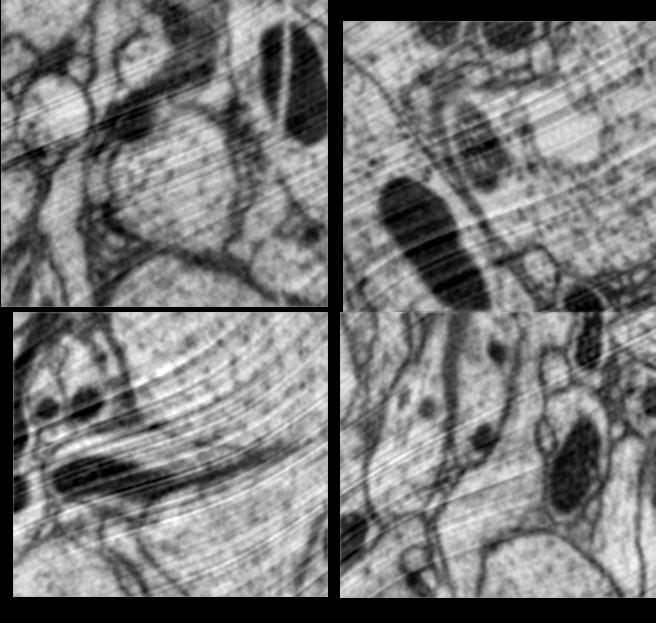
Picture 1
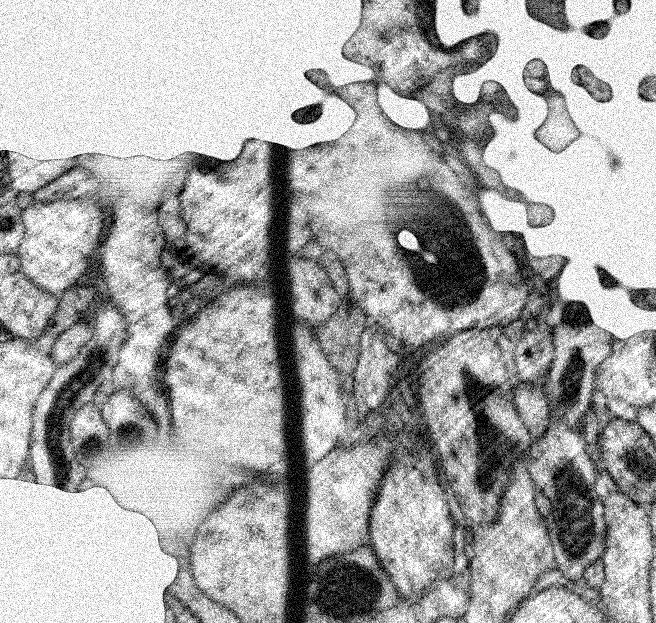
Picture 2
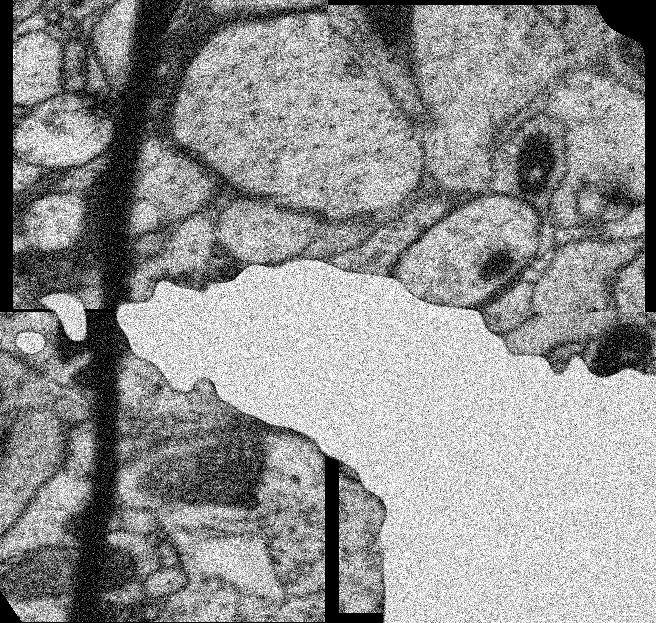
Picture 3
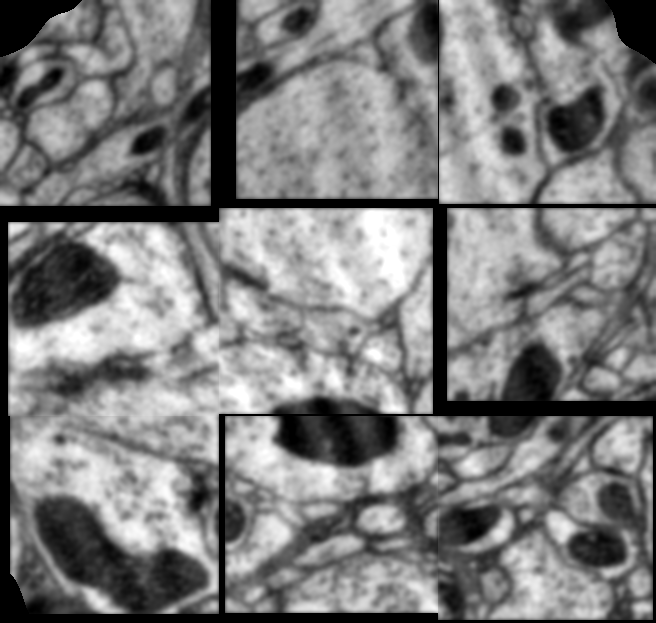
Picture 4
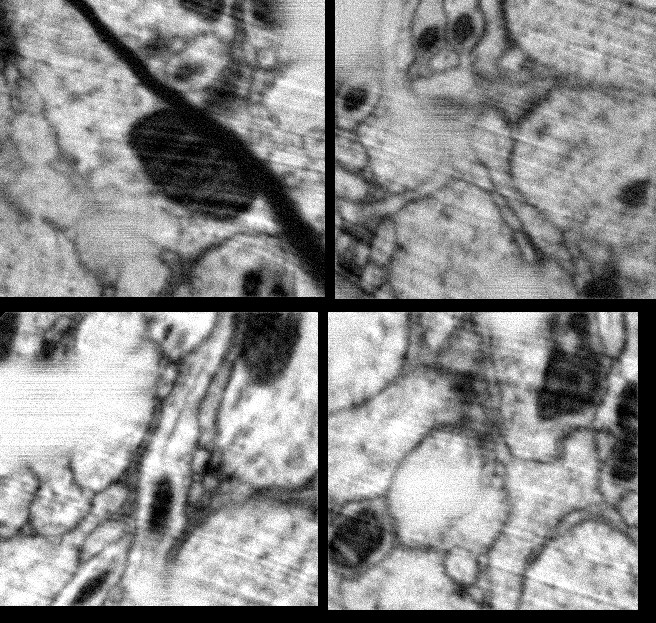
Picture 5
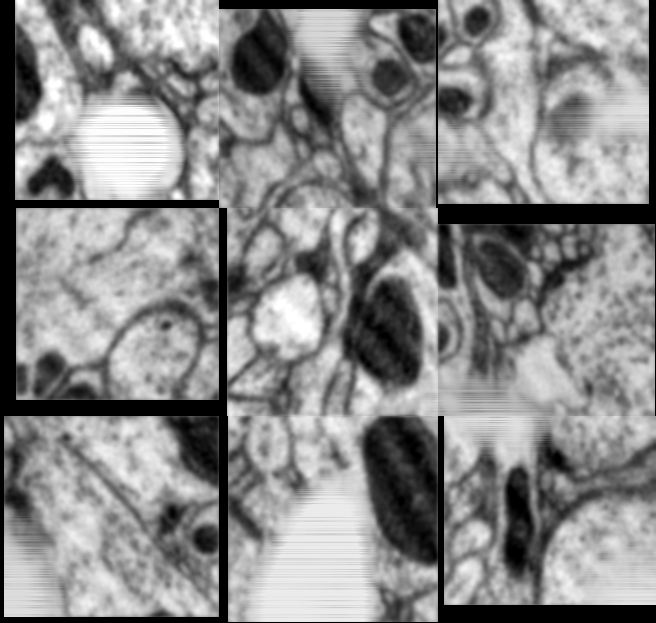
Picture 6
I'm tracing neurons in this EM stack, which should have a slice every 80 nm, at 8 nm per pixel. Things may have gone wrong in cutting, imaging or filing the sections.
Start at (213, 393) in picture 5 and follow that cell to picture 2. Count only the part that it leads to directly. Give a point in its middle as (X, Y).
(173, 225)

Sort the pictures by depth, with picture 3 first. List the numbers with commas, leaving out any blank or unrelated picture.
3, 1, 2, 5, 6, 4

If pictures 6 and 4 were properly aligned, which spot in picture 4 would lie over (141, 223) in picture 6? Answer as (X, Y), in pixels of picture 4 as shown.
(419, 290)

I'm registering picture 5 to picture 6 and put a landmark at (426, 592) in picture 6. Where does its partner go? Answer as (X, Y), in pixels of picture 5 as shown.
(214, 243)

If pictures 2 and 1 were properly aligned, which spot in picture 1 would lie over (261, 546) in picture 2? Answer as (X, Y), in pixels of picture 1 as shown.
(215, 520)

